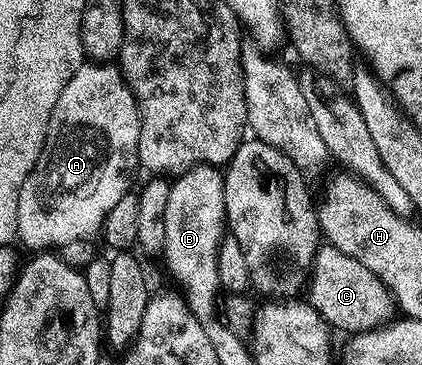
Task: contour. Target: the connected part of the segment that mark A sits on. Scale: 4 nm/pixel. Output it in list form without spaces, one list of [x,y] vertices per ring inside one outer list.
[[[96,61],[81,66],[75,77],[63,85],[63,93],[59,93],[59,101],[55,101],[55,109],[47,125],[41,158],[19,189],[16,238],[34,247],[32,250],[37,253],[61,249],[57,247],[73,247],[88,239],[96,240],[101,234],[107,213],[111,213],[122,197],[130,194],[129,182],[133,179],[133,170],[139,167],[137,146],[140,132],[141,114],[120,70],[109,63]]]

